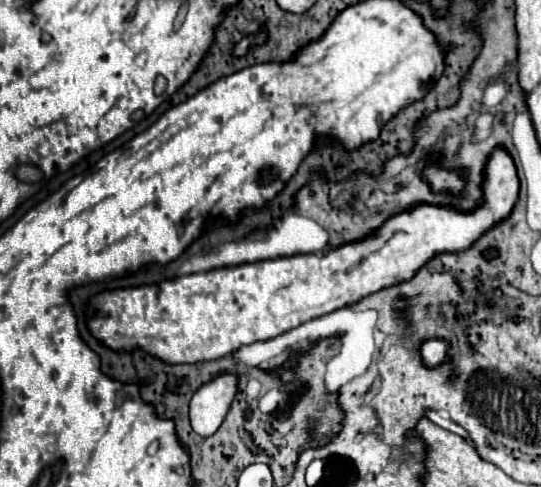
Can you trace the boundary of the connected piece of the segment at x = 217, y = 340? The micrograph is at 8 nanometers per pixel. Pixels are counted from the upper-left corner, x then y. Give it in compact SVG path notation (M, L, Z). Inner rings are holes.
M503 146L489 154L481 188L483 204L471 212L423 202L391 216L373 234L327 252L261 260L179 276L155 286L103 292L91 300L93 318L89 320L89 330L113 350L139 346L169 364L193 364L229 356L245 344L279 336L383 288L407 282L437 254L471 248L479 236L509 218L519 198L517 168Z

